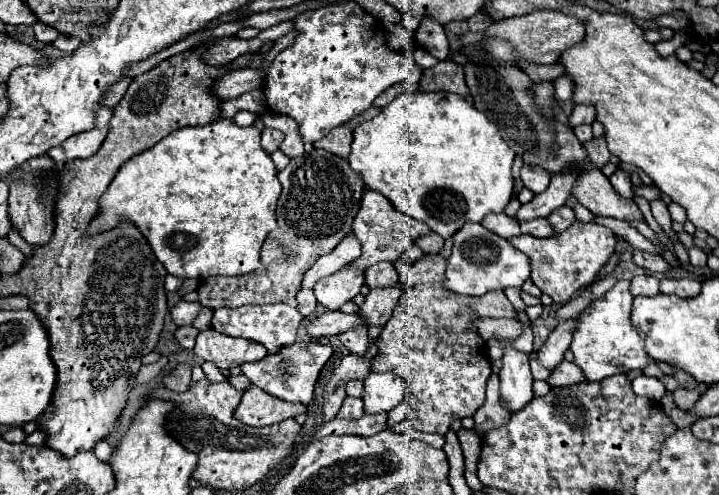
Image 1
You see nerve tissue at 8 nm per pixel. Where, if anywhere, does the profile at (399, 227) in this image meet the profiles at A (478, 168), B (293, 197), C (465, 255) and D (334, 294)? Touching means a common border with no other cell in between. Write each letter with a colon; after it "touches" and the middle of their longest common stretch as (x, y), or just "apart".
A: touches (398, 208)
B: touches (357, 211)
C: apart
D: touches (358, 267)

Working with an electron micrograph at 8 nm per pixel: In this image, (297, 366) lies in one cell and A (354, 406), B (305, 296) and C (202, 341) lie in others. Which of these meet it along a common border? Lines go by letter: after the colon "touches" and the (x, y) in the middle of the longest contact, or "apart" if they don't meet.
A: apart
B: apart
C: touches (253, 362)

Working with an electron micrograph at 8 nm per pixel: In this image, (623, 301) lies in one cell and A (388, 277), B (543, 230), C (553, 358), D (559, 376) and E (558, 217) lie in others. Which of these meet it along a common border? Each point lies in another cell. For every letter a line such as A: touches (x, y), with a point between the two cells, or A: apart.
A: apart
B: apart
C: touches (573, 333)
D: touches (580, 369)
E: apart

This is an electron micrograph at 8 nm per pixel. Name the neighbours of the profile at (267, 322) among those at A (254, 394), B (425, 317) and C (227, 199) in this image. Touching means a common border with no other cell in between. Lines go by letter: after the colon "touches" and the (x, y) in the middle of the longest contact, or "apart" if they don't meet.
A: apart
B: apart
C: apart

